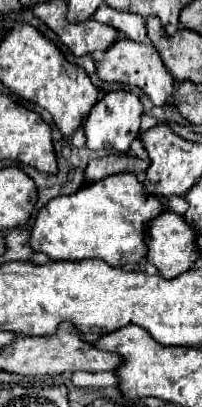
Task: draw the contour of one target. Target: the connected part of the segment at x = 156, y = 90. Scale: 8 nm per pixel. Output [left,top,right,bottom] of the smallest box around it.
[96,37,174,105]

